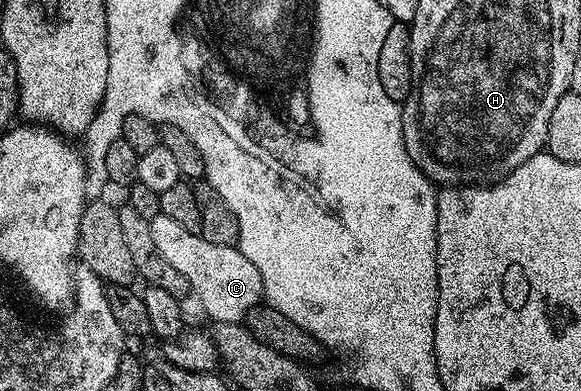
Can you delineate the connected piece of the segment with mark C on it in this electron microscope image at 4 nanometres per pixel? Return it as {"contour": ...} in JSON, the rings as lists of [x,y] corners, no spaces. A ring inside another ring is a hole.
{"contour":[[[161,213],[149,219],[149,227],[155,248],[159,248],[159,256],[168,260],[186,278],[192,297],[201,301],[206,316],[213,318],[214,323],[244,323],[262,305],[265,289],[259,268],[255,268],[255,264],[251,264],[251,260],[247,260],[247,256],[243,256],[236,245],[211,244],[211,240],[204,238],[201,233],[187,232],[183,224]]]}

